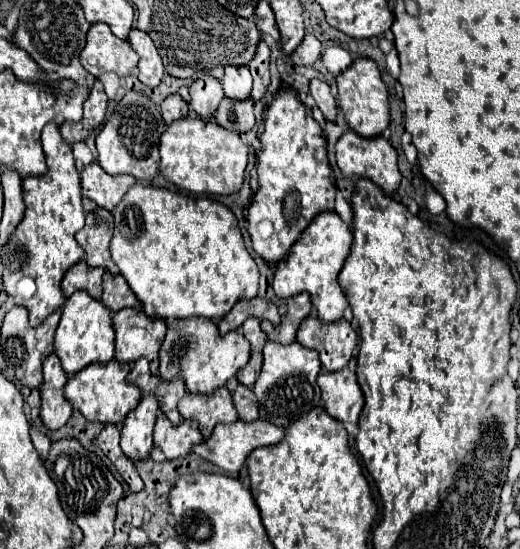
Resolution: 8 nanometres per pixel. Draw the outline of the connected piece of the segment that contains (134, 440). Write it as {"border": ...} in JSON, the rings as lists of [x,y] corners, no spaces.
{"border":[[[144,395],[136,411],[128,413],[128,419],[124,421],[122,427],[120,447],[124,455],[130,457],[134,463],[150,457],[150,451],[154,447],[152,431],[158,415],[160,415],[160,405],[154,395]]]}

